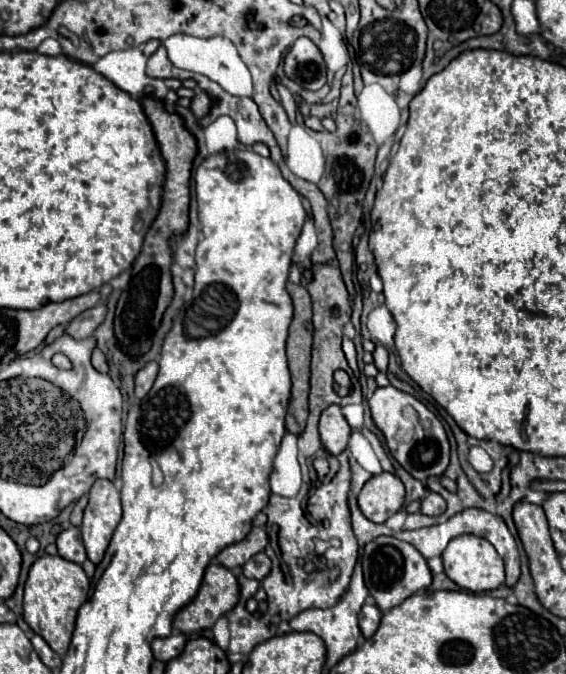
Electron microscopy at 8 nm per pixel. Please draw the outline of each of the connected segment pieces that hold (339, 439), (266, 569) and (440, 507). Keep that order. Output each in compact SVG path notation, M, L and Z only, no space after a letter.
M331 404L321 412L319 420L319 434L325 450L329 454L341 454L347 448L349 440L349 424L345 422L341 408L337 404Z
M257 552L245 566L243 566L243 574L247 578L255 578L255 580L263 580L267 574L271 572L271 560L265 552Z
M429 492L421 500L421 512L427 516L439 516L445 512L445 500L437 492Z

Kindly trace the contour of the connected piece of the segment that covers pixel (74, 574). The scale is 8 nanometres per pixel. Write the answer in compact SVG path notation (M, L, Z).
M39 556L27 576L25 582L25 598L23 598L23 618L33 628L35 634L43 636L45 642L63 658L73 630L75 630L75 618L77 610L85 604L91 590L91 582L81 568L81 564L69 562L61 556Z

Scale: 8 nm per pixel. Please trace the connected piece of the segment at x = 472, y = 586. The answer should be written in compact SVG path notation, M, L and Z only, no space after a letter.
M461 534L457 538L453 538L447 548L443 550L443 566L445 566L445 574L461 588L469 590L469 592L487 592L487 590L495 590L505 582L505 568L503 568L503 558L497 554L497 550L493 548L491 542L487 542L485 538L473 536L473 534Z

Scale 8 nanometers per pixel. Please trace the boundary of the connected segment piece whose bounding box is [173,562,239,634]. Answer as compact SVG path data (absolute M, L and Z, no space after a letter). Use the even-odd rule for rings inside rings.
M215 562L207 566L197 596L173 618L173 626L177 630L181 630L183 634L207 630L225 614L225 604L227 612L235 608L235 604L239 602L239 582L231 570L227 570L225 582L225 570L227 570L225 566Z

